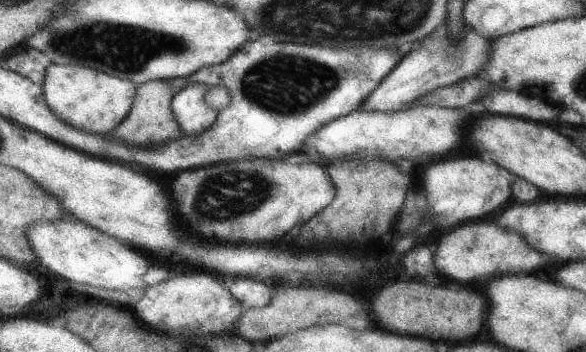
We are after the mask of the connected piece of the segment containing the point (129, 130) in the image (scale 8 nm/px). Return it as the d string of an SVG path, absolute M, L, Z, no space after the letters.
M166 80L147 81L136 85L136 88L131 110L106 137L109 140L119 140L127 146L141 146L141 148L151 148L151 146L179 138L182 130L170 105L175 88L170 87Z

